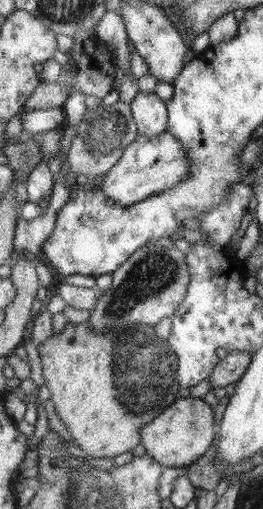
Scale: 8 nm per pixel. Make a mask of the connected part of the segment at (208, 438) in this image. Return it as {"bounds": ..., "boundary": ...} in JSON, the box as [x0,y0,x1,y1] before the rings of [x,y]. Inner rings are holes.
{"bounds":[140,397,217,467],"boundary":[[[198,397],[177,398],[150,424],[140,428],[140,444],[146,454],[162,466],[188,467],[200,459],[212,445],[217,431],[215,408]]]}

